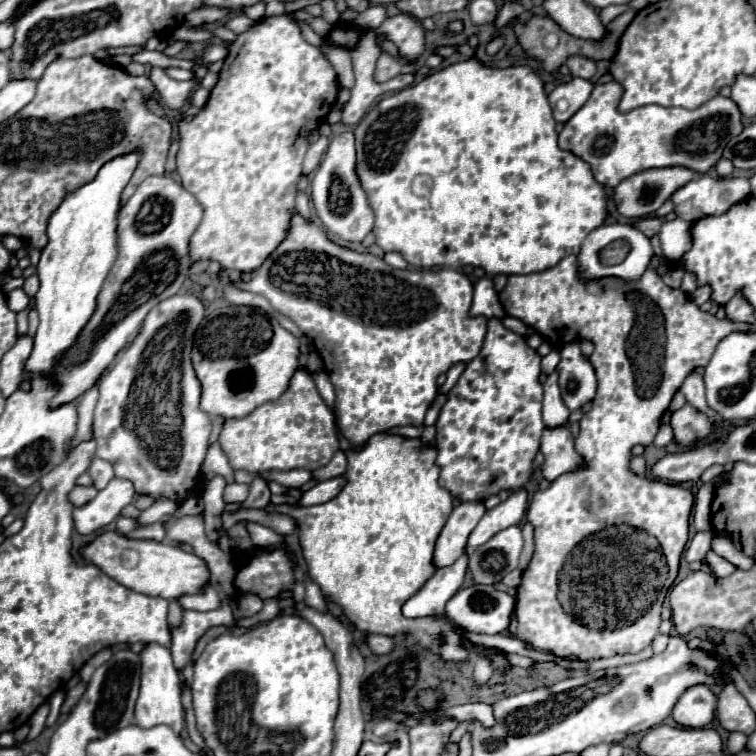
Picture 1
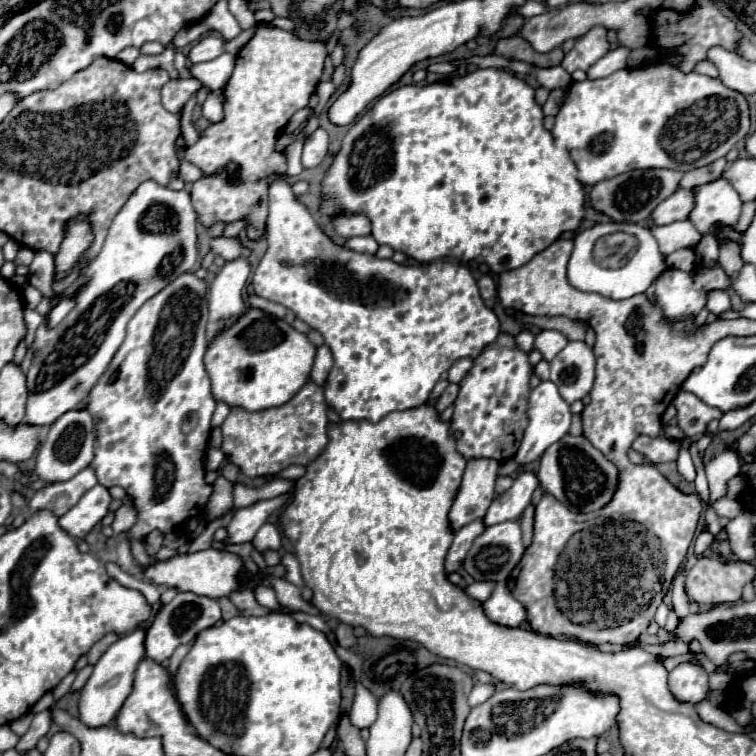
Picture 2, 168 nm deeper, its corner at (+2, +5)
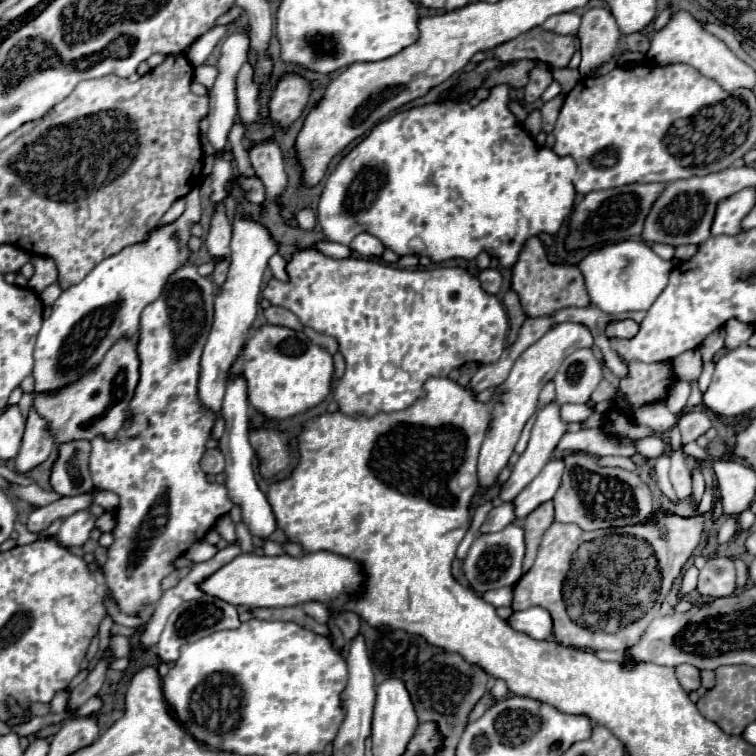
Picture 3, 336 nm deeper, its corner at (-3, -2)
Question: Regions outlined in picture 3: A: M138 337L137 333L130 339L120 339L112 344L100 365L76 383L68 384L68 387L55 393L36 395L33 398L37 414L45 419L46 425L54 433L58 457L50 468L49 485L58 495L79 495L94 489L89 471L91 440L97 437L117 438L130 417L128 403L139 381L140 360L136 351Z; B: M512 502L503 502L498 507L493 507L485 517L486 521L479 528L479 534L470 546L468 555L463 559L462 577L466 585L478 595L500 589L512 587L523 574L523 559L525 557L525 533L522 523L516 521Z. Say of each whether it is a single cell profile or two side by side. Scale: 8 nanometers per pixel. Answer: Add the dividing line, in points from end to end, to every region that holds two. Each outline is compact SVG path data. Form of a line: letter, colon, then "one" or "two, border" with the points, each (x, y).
A: two, border (90, 440), (88, 438), (76, 438), (72, 441), (59, 442), (56, 445)
B: two, border (515, 521), (510, 522), (496, 532), (479, 534)

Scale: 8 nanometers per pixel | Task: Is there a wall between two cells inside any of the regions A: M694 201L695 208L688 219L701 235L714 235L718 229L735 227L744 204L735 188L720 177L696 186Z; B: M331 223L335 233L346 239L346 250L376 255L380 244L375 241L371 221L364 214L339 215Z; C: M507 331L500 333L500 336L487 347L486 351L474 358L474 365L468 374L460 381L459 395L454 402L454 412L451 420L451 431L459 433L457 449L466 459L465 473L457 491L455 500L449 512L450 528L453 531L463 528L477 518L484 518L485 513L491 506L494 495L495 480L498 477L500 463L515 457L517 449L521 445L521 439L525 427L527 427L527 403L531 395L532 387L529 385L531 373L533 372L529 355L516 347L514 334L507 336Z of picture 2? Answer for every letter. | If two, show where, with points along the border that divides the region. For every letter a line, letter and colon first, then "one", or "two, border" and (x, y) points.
A: one
B: two, border (372, 234), (358, 236), (345, 238)
C: two, border (466, 460), (470, 457), (486, 456), (494, 458), (499, 463)

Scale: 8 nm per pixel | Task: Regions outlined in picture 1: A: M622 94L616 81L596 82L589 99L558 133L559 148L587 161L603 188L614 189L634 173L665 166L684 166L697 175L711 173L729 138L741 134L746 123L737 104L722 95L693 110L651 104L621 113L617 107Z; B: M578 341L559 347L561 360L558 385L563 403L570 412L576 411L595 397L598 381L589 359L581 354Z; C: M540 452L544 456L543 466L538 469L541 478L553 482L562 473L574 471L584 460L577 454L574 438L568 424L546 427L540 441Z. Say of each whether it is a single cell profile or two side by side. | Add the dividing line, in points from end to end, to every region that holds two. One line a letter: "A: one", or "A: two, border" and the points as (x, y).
A: one
B: one
C: one

